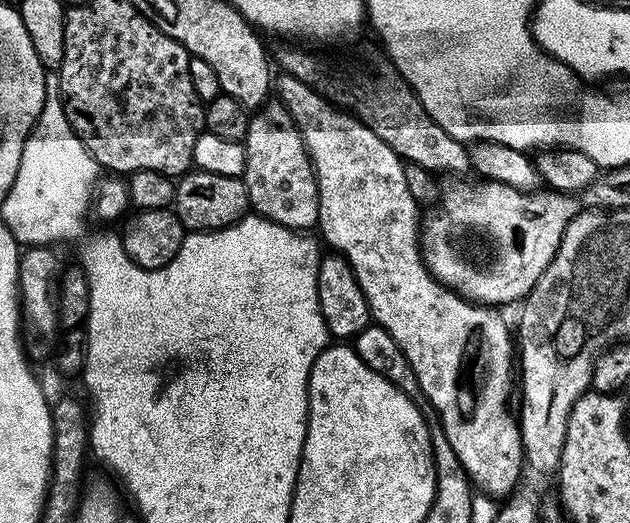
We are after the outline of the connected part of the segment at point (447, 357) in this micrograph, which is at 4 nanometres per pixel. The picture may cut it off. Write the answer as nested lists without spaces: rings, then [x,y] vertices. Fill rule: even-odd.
[[[281,71],[275,77],[274,92],[275,95],[280,95],[277,96],[279,103],[286,106],[290,118],[294,118],[294,122],[302,134],[302,142],[306,146],[308,157],[312,160],[312,172],[316,175],[318,198],[320,199],[318,232],[324,235],[325,241],[323,240],[323,243],[325,245],[328,243],[332,247],[329,249],[333,253],[343,256],[344,261],[352,268],[352,273],[362,290],[362,294],[368,299],[368,310],[371,319],[379,327],[384,328],[392,335],[392,341],[396,343],[402,360],[405,360],[412,367],[412,376],[416,379],[416,384],[420,387],[421,394],[428,399],[429,406],[440,415],[439,431],[446,438],[446,442],[450,442],[450,446],[454,450],[458,462],[464,467],[464,473],[467,474],[469,481],[481,493],[493,498],[507,497],[521,483],[520,468],[522,470],[525,467],[524,447],[520,441],[520,425],[513,417],[512,420],[508,417],[508,395],[512,392],[512,376],[514,380],[514,336],[510,331],[510,324],[508,328],[507,322],[496,313],[499,311],[495,307],[465,300],[457,292],[451,292],[445,284],[440,284],[439,281],[435,280],[432,273],[428,271],[428,267],[424,265],[424,257],[420,255],[422,212],[416,209],[419,208],[418,202],[410,194],[410,186],[406,186],[406,174],[404,173],[406,164],[398,153],[395,153],[386,142],[378,138],[378,135],[374,134],[369,126],[364,125],[351,111],[345,110],[340,106],[334,106],[333,101],[327,95],[321,94],[306,82],[292,77],[290,73]]]

